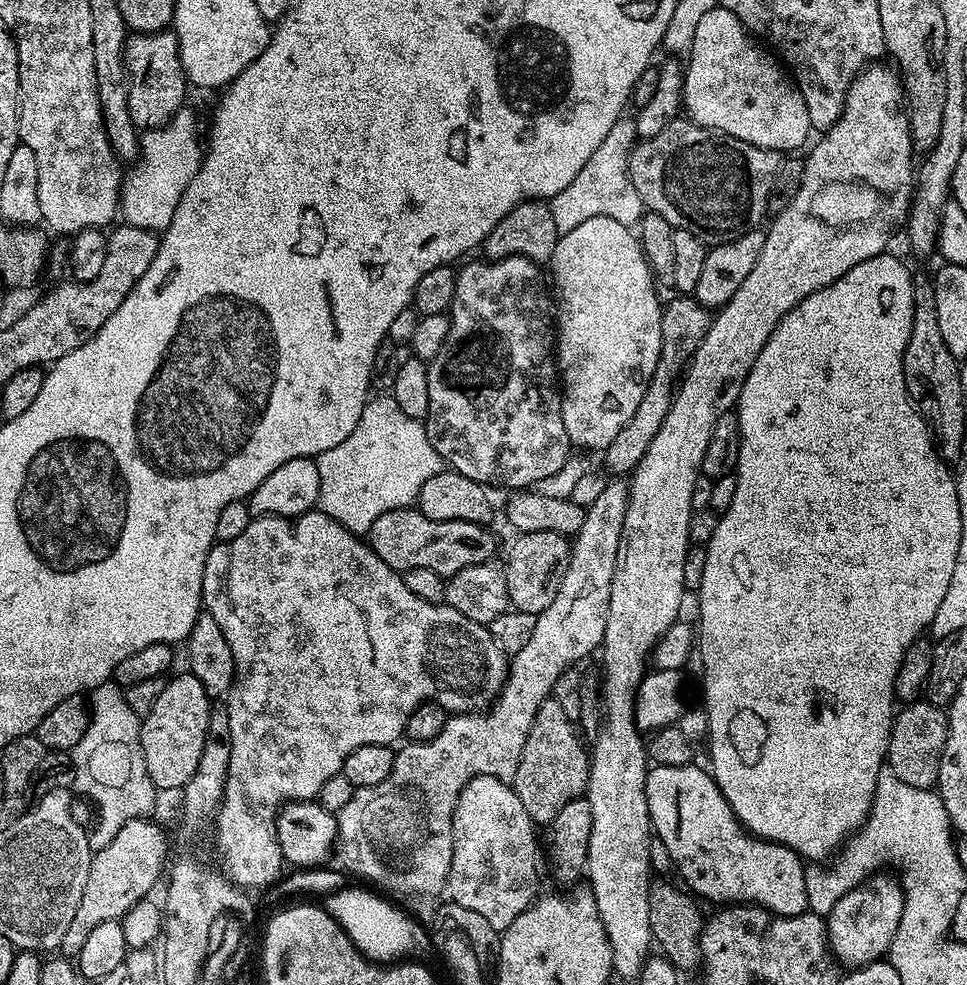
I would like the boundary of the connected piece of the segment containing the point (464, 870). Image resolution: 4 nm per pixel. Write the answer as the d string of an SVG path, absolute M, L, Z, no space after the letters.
M476 776L466 782L452 811L452 861L446 885L447 895L452 895L449 896L451 903L482 914L490 926L501 930L509 928L514 918L534 903L537 895L536 831L537 825L530 814L526 814L526 806L522 806L511 783L493 776Z

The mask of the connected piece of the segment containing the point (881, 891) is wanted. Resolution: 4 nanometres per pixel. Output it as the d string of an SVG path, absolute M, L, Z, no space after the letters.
M888 874L868 877L860 887L850 890L850 894L842 894L842 898L838 898L838 902L828 911L828 947L831 955L841 965L845 964L845 969L863 968L881 959L894 942L894 934L898 934L904 890L899 879L891 880L884 875Z

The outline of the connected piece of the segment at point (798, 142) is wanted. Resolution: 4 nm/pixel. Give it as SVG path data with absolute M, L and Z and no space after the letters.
M719 6L706 14L702 22L698 22L698 34L694 34L692 51L686 60L683 111L693 124L713 128L716 132L750 142L759 148L769 148L781 154L795 153L792 152L795 148L809 143L808 135L814 132L806 102L800 89L786 75L785 69L759 43L756 45L751 42L756 43L750 39L744 23Z

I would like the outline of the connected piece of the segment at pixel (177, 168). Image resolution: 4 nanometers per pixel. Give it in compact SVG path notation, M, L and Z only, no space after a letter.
M188 106L173 112L172 119L161 128L147 129L139 137L139 157L131 165L132 173L129 176L127 173L122 180L118 212L123 223L163 233L174 218L174 210L178 210L186 186L190 186L200 168L201 159L202 144L196 141L196 116Z

